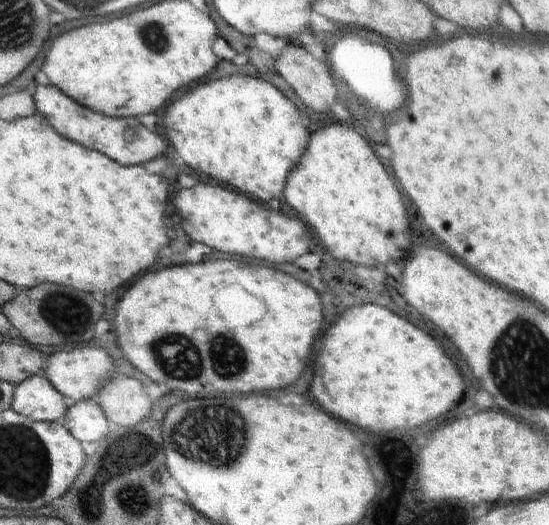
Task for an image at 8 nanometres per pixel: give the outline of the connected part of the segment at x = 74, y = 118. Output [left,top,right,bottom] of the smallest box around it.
[32,84,166,165]

